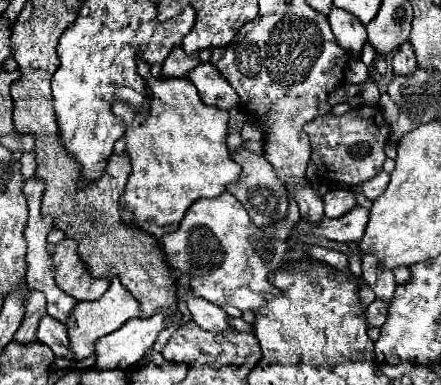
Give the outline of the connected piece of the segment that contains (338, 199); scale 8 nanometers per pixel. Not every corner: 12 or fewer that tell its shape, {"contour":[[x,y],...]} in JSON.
{"contour":[[350,189],[328,191],[324,213],[342,217],[358,205]]}

